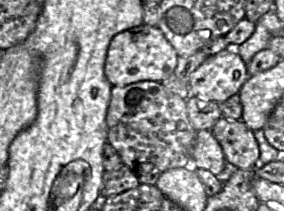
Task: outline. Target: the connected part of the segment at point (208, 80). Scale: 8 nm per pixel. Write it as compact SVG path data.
M234 48L211 55L190 75L190 95L223 103L248 79L247 65Z

